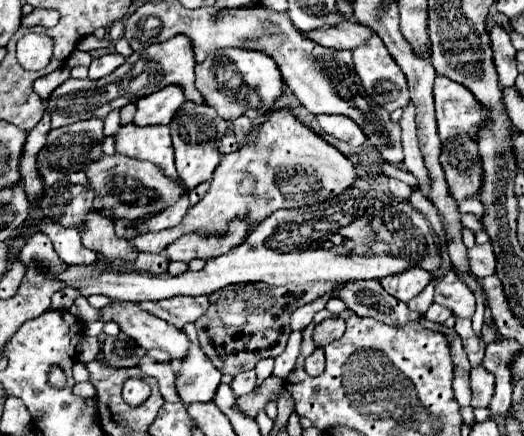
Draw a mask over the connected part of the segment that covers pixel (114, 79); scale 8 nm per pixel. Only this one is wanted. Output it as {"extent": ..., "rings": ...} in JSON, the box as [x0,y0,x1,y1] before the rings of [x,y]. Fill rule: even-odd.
{"extent":[46,36,204,128],"rings":[[[176,36],[176,38],[170,38],[168,42],[148,46],[146,58],[150,62],[138,62],[138,58],[140,56],[136,56],[136,52],[134,52],[108,78],[100,78],[100,80],[68,78],[68,82],[64,82],[64,86],[60,86],[56,92],[52,92],[52,98],[46,104],[46,110],[52,114],[52,128],[68,126],[68,124],[88,120],[88,118],[102,118],[104,120],[112,110],[122,108],[130,102],[136,102],[138,98],[150,96],[150,94],[154,94],[170,84],[180,86],[184,90],[186,100],[190,100],[194,104],[204,104],[202,94],[194,88],[196,62],[194,62],[192,46],[188,46],[188,38]]]}

